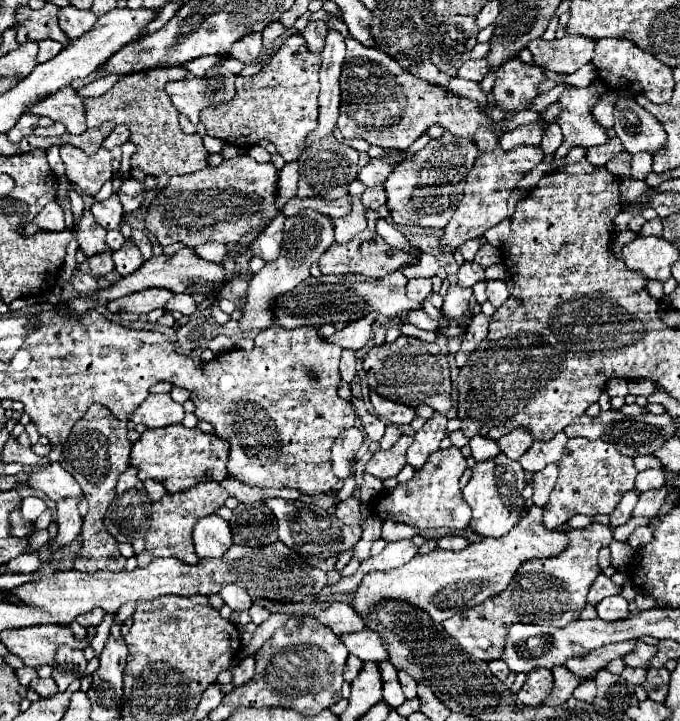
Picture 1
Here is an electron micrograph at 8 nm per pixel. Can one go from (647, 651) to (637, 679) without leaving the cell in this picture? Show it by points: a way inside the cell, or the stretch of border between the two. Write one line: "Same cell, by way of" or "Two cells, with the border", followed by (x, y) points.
Two cells, with the border (627, 667), (646, 667)

